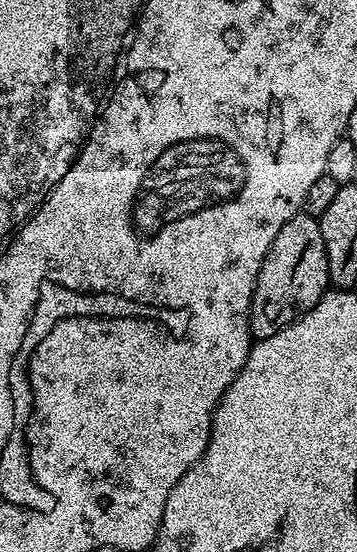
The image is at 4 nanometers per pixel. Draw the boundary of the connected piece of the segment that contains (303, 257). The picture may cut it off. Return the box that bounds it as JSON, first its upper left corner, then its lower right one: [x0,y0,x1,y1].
[250,212,328,339]

